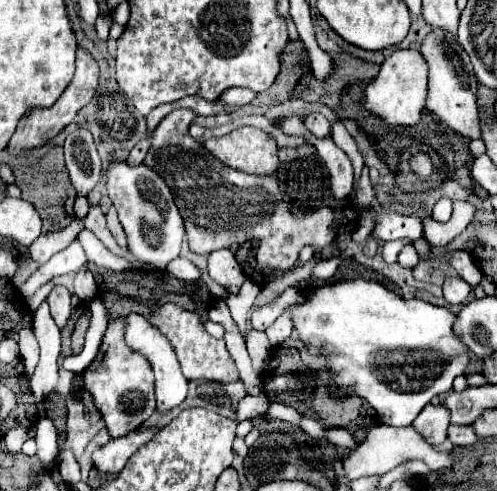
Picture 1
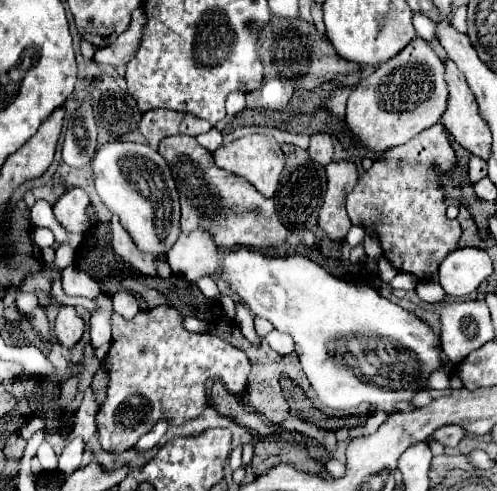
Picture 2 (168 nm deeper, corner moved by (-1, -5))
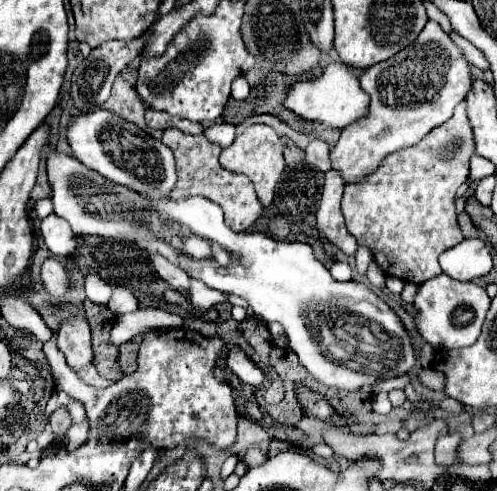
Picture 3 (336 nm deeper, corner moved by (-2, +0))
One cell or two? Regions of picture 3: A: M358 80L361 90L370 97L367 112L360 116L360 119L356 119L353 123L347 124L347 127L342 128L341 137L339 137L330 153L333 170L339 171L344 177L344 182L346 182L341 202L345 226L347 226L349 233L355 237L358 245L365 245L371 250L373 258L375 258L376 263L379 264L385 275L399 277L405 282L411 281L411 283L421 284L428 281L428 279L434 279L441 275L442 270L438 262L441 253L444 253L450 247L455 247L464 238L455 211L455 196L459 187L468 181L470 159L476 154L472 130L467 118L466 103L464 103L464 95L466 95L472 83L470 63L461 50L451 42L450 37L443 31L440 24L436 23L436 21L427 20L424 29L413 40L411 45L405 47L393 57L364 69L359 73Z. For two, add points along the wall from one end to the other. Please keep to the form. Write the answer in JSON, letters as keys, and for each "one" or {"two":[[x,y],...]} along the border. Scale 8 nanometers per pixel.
{"A":{"two":[[463,102],[460,101],[446,120],[415,144],[390,152],[373,170],[346,183]]}}

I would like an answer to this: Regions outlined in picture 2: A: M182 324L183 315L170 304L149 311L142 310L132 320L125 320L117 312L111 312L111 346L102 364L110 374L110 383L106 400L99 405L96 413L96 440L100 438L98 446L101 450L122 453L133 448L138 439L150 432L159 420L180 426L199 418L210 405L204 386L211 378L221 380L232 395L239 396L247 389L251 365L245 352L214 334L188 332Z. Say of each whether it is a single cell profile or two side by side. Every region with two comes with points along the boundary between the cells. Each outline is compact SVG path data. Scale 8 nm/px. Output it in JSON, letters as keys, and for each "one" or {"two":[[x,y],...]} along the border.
{"A":"one"}

